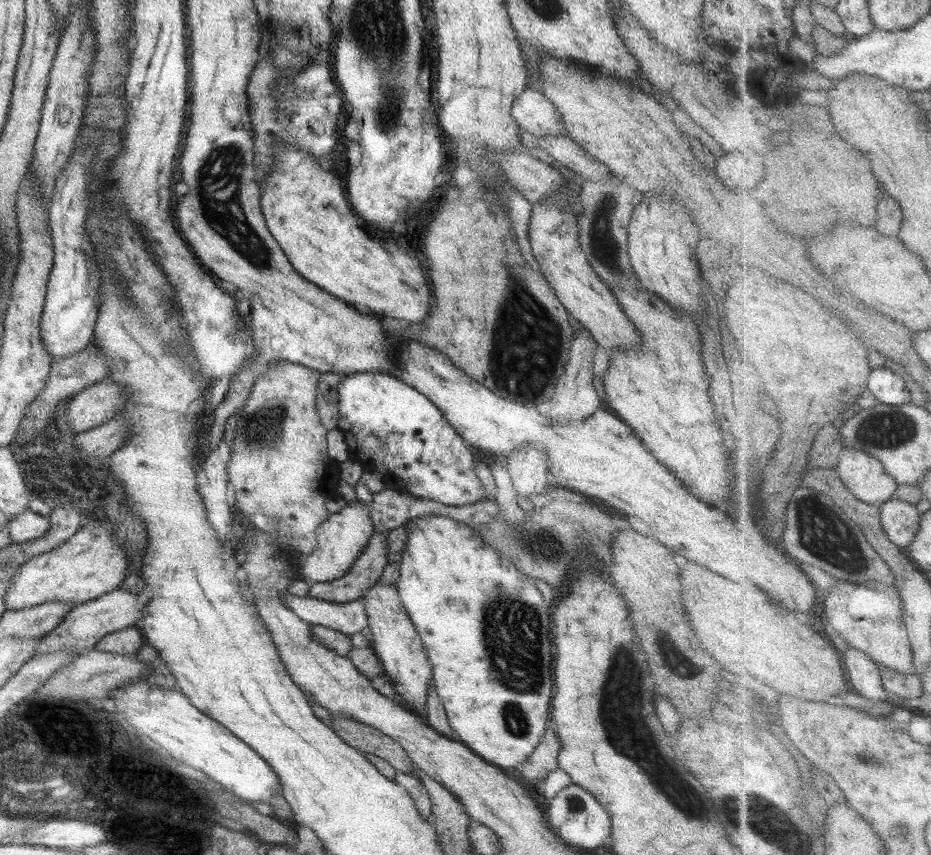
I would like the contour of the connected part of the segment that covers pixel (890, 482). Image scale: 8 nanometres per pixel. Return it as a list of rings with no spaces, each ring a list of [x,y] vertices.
[[[844,448],[835,465],[852,492],[868,504],[883,506],[900,488],[896,477],[887,471],[887,465],[873,454]]]

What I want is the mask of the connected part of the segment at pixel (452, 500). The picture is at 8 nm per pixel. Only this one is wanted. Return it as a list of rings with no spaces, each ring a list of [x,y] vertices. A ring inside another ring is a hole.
[[[357,372],[353,375],[344,376],[341,378],[338,385],[338,424],[337,428],[344,433],[344,438],[349,450],[349,460],[359,462],[367,470],[378,471],[385,480],[386,489],[394,489],[401,493],[413,494],[417,497],[433,500],[437,503],[442,503],[448,506],[464,506],[464,504],[475,504],[480,500],[486,500],[486,490],[480,482],[479,476],[474,470],[475,460],[478,459],[479,453],[476,448],[469,445],[459,433],[452,428],[451,424],[444,418],[442,411],[434,405],[424,394],[418,392],[408,386],[404,381],[396,378],[390,373],[381,372]]]

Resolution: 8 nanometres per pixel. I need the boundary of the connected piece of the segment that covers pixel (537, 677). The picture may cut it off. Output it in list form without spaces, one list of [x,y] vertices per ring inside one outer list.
[[[426,515],[411,518],[408,525],[408,539],[404,547],[402,558],[399,560],[399,577],[395,584],[400,602],[407,610],[415,629],[425,646],[428,660],[432,665],[432,684],[437,695],[442,701],[450,726],[458,736],[458,741],[470,748],[474,754],[486,760],[486,762],[504,770],[516,769],[518,764],[526,762],[528,756],[534,752],[534,748],[540,744],[540,739],[548,731],[548,719],[550,718],[551,700],[553,697],[553,642],[551,641],[551,628],[553,620],[550,620],[551,607],[554,601],[546,601],[542,592],[536,587],[528,576],[524,576],[507,558],[504,558],[492,545],[485,543],[485,538],[480,537],[473,527],[453,518],[442,515]]]

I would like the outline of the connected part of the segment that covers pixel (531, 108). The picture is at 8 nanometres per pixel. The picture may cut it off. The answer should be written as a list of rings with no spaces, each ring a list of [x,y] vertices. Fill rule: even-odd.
[[[526,88],[516,97],[511,106],[511,115],[536,138],[551,134],[565,135],[556,105],[536,89]]]

